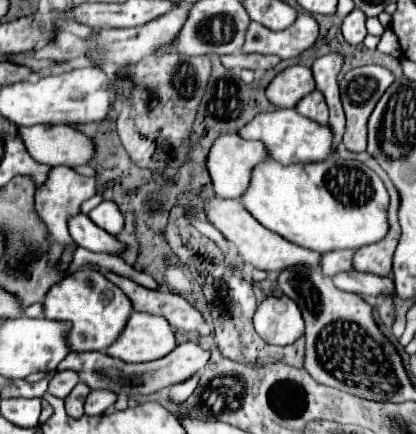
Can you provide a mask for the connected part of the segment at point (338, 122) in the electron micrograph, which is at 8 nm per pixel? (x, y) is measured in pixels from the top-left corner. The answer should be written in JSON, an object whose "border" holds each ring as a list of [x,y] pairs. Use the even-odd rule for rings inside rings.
{"border":[[[326,54],[322,58],[318,58],[312,66],[314,72],[314,80],[316,80],[316,88],[324,94],[328,110],[330,110],[330,130],[334,134],[334,154],[342,142],[342,134],[344,134],[344,110],[342,110],[342,102],[340,102],[340,90],[338,90],[338,72],[342,68],[342,56],[340,54]]]}

